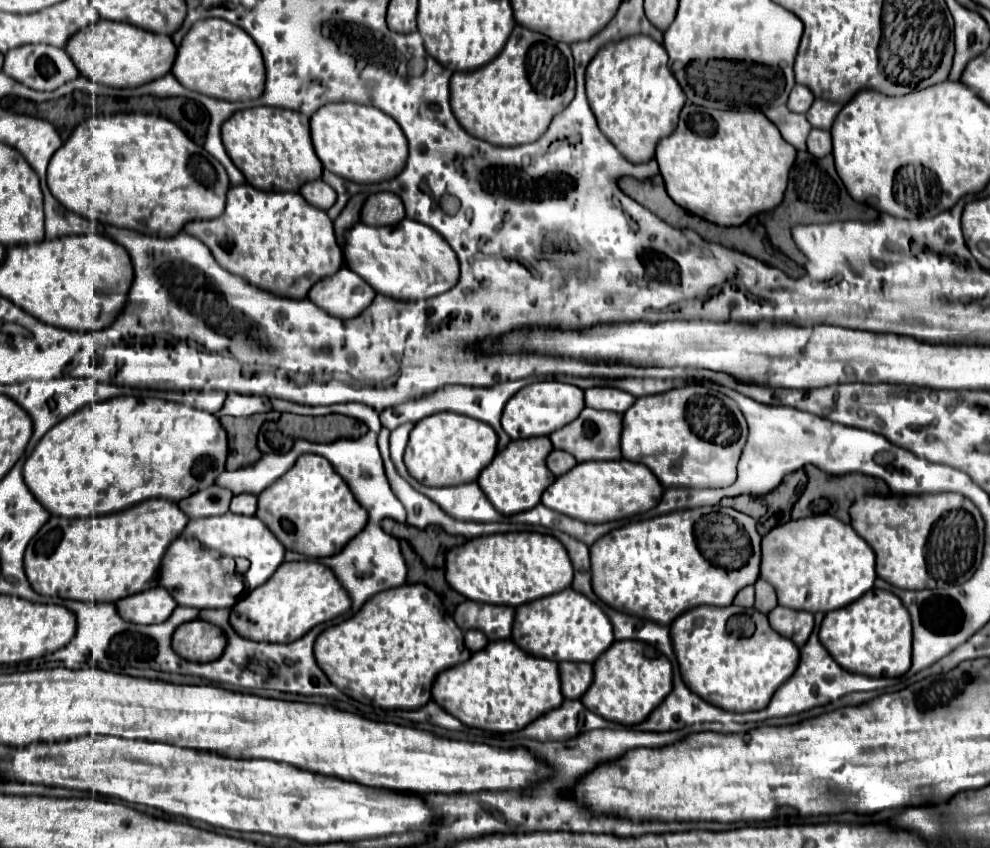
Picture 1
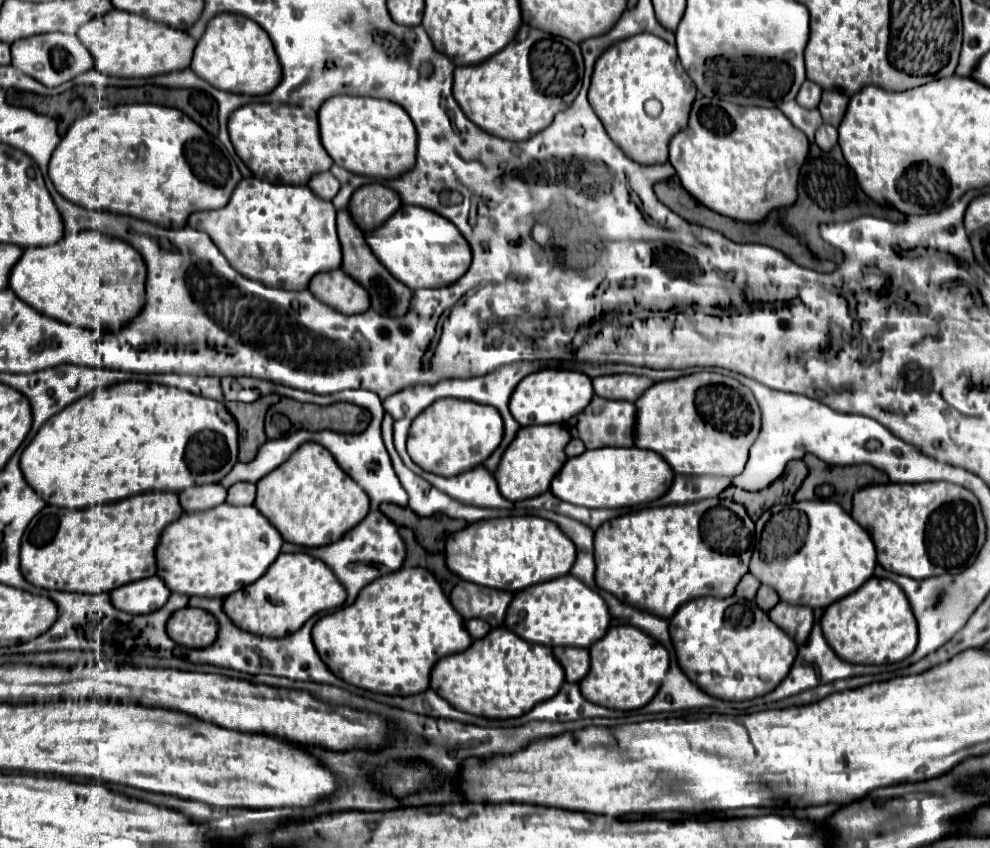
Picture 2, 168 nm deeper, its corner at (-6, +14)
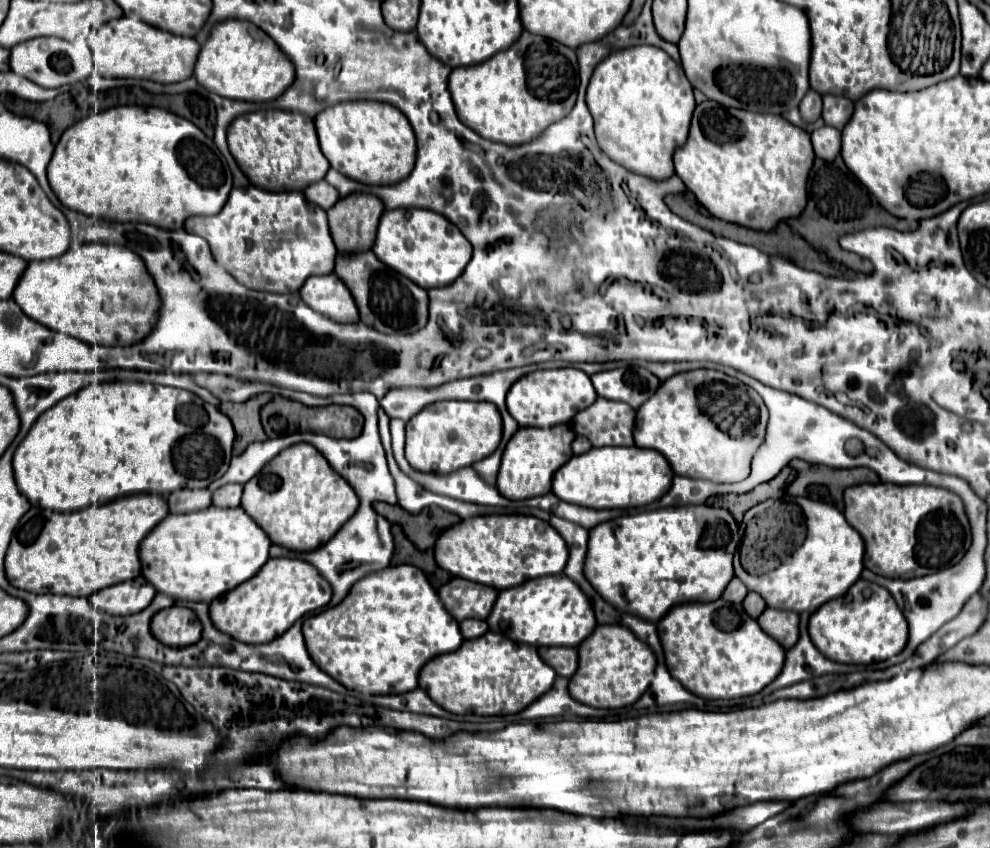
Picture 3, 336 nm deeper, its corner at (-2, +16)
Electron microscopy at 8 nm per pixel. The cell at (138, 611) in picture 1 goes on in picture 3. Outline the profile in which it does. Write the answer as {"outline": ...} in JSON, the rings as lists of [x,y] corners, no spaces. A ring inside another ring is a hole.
{"outline":[[[138,576],[136,580],[120,582],[92,594],[90,604],[114,616],[128,616],[144,610],[154,596],[156,596],[154,586],[146,582],[142,576]]]}

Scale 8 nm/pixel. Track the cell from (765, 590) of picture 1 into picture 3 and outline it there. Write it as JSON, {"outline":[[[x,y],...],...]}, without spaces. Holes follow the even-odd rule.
{"outline":[[[750,592],[750,594],[744,598],[742,606],[744,606],[744,612],[748,612],[748,616],[752,616],[752,618],[758,618],[758,616],[764,612],[764,608],[766,608],[764,600],[762,600],[756,592]]]}

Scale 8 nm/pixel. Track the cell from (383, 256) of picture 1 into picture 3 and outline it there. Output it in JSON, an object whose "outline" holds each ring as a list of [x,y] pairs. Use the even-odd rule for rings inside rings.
{"outline":[[[424,208],[384,212],[372,252],[378,256],[378,260],[388,264],[390,268],[396,268],[396,272],[408,276],[412,282],[426,290],[452,284],[472,258],[472,246],[468,244],[464,234],[438,212]]]}

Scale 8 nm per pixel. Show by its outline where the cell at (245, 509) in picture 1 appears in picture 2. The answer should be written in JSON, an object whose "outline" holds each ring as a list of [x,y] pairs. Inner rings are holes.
{"outline":[[[238,482],[228,488],[228,502],[234,506],[250,506],[256,498],[256,484],[250,482]]]}

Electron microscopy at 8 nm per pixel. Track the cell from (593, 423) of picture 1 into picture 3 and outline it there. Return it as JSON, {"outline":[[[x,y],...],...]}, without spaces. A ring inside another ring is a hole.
{"outline":[[[598,398],[592,406],[578,412],[572,420],[572,428],[576,434],[586,436],[594,446],[634,446],[632,430],[634,430],[636,410],[624,402],[614,402],[606,398]]]}

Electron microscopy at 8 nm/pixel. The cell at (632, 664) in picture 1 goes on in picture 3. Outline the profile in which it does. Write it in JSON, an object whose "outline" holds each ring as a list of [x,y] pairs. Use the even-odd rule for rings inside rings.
{"outline":[[[608,624],[596,626],[588,640],[578,646],[580,664],[570,678],[570,696],[592,708],[622,708],[636,702],[650,686],[656,658],[648,644],[638,640],[626,626]]]}

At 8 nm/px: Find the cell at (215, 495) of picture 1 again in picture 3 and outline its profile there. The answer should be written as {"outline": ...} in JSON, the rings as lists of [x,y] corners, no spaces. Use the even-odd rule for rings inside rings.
{"outline":[[[176,490],[168,496],[168,508],[172,514],[186,514],[204,510],[212,504],[212,492],[210,490]]]}

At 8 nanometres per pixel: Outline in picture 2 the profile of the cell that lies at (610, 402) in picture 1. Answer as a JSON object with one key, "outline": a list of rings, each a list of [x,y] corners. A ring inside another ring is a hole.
{"outline":[[[614,374],[614,376],[598,376],[592,380],[592,384],[594,384],[594,392],[600,398],[620,398],[620,400],[636,402],[638,396],[654,382],[646,376]]]}

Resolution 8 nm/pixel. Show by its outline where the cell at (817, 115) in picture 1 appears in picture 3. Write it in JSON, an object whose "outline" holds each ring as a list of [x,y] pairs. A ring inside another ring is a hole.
{"outline":[[[826,94],[824,96],[824,112],[822,118],[828,126],[834,126],[838,130],[842,130],[846,126],[846,122],[852,118],[854,112],[854,102],[844,98],[844,96],[832,96]]]}

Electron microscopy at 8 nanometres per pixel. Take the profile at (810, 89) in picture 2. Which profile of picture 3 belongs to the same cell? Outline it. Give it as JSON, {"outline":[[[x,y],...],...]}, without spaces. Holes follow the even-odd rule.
{"outline":[[[808,90],[808,94],[800,102],[800,114],[802,114],[802,120],[806,124],[816,122],[820,118],[820,114],[822,114],[822,96],[818,92],[814,92],[814,90]]]}

